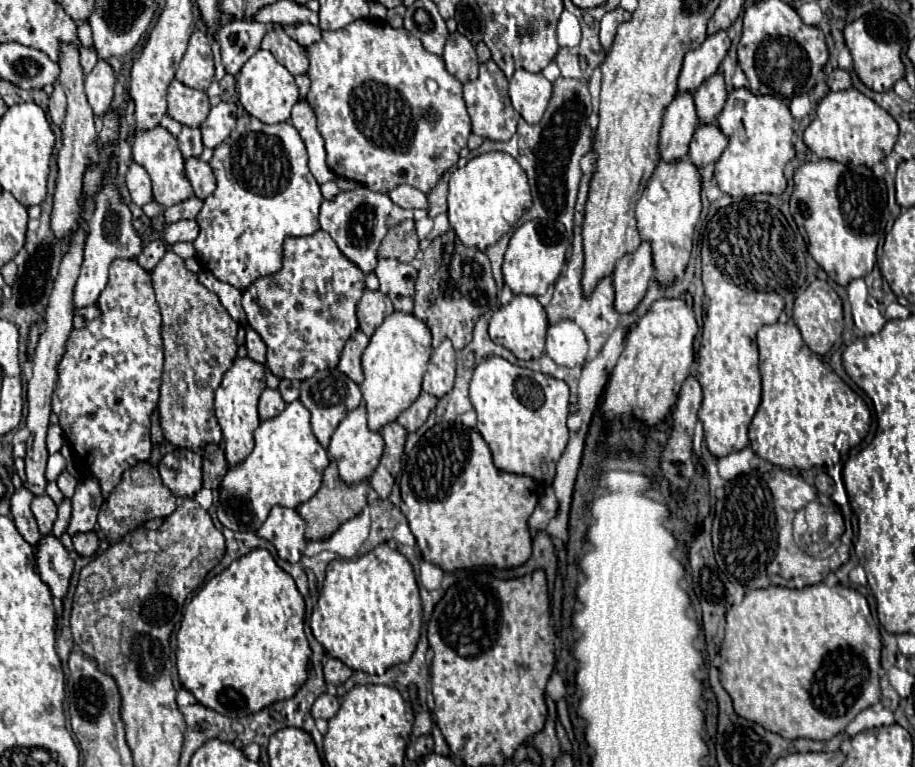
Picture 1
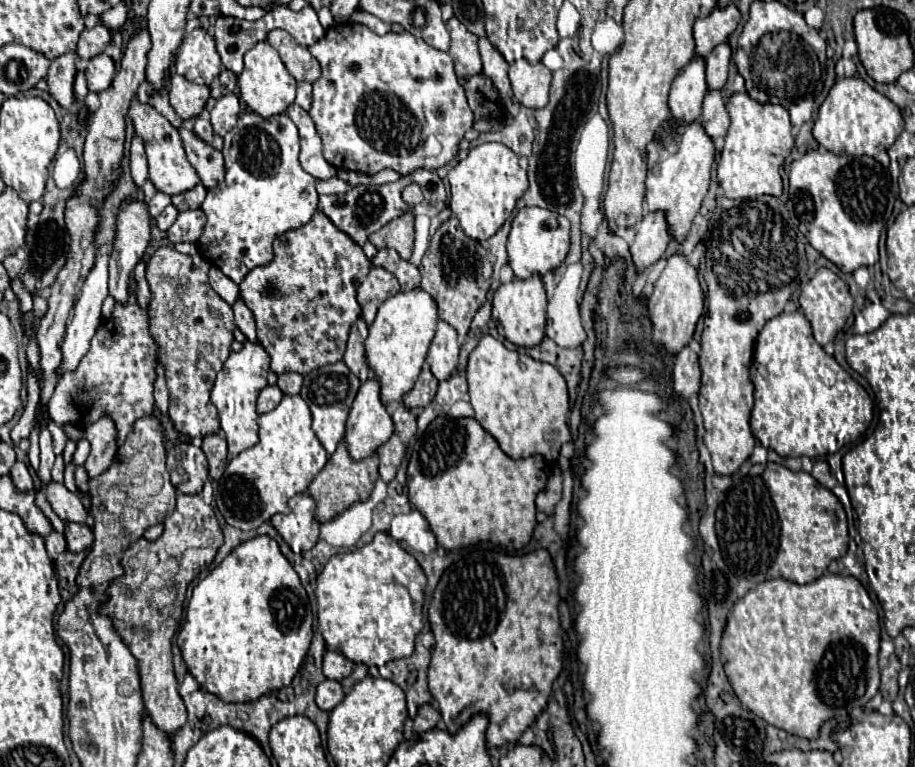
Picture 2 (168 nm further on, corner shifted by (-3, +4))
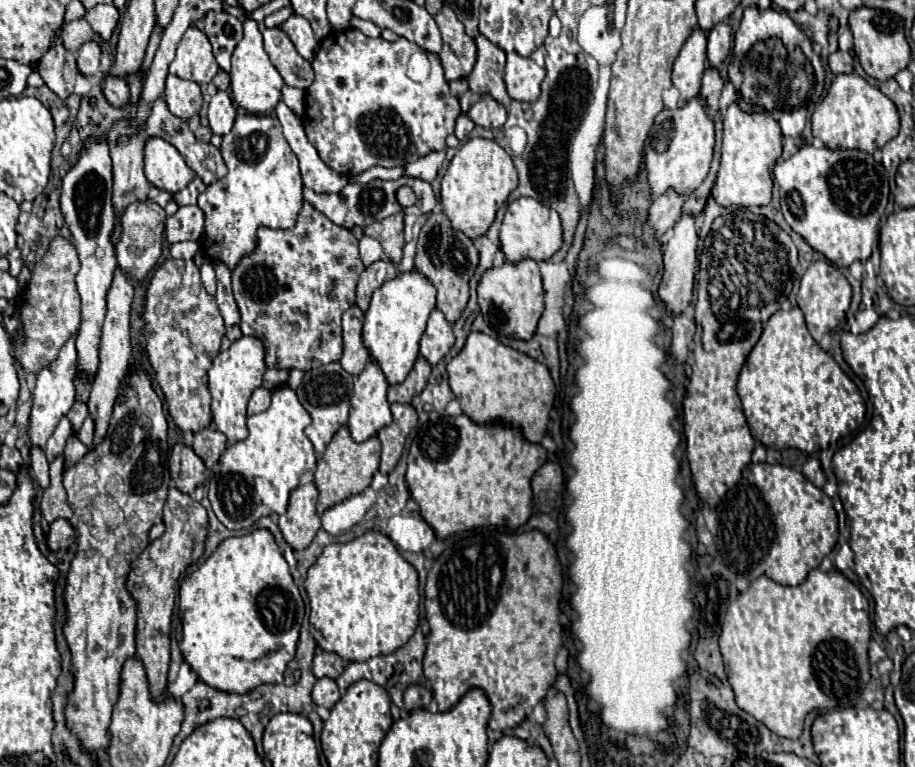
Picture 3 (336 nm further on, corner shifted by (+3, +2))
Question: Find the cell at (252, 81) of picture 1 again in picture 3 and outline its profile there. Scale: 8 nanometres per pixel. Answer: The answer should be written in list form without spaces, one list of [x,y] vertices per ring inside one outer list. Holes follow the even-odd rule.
[[[246,16],[242,26],[244,26],[244,36],[242,36],[242,40],[238,42],[238,46],[234,48],[234,54],[232,54],[230,88],[232,88],[234,100],[242,108],[246,108],[252,114],[266,114],[266,112],[274,110],[274,106],[280,102],[280,90],[284,86],[284,80],[278,74],[278,70],[272,66],[268,54],[264,52],[258,22],[252,20],[250,16]]]

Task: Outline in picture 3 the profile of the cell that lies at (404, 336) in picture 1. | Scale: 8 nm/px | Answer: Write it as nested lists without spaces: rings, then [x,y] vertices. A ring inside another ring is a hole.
[[[418,270],[400,272],[396,278],[384,282],[374,294],[364,316],[362,338],[374,360],[386,374],[388,384],[402,382],[418,358],[420,338],[426,330],[430,312],[436,306],[436,288]]]

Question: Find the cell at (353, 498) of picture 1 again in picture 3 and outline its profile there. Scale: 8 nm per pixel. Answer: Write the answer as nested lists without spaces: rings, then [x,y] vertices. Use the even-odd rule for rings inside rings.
[[[340,426],[340,430],[336,432],[336,438],[332,438],[332,442],[326,446],[326,452],[320,456],[318,460],[318,468],[314,474],[314,482],[320,490],[320,498],[318,498],[318,514],[322,514],[324,510],[332,508],[334,504],[354,496],[354,494],[362,494],[370,482],[372,476],[378,472],[378,464],[380,464],[380,440],[378,436],[372,436],[364,442],[354,442],[348,426]]]

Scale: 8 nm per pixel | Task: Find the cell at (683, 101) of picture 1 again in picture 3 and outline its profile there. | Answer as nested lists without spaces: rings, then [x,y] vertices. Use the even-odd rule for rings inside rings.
[[[696,26],[674,62],[672,84],[680,90],[680,102],[688,102],[700,92],[700,80],[706,70],[706,40],[708,32]]]

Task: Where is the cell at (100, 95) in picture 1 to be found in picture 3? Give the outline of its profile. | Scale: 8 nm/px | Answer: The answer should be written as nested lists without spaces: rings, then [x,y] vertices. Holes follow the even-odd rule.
[[[90,40],[86,42],[80,50],[78,50],[78,56],[76,56],[76,62],[78,62],[78,70],[86,76],[90,74],[96,74],[98,72],[98,66],[100,66],[100,46]]]

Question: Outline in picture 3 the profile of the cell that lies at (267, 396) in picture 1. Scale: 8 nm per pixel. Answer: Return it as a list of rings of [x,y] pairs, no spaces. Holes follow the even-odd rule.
[[[266,388],[254,390],[254,394],[252,394],[250,402],[248,402],[248,414],[252,416],[252,414],[260,414],[260,412],[268,410],[270,398],[272,398],[272,392],[270,390],[266,390]]]

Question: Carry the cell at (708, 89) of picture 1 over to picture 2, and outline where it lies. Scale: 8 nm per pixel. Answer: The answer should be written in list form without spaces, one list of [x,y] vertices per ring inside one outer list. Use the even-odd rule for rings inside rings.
[[[724,42],[712,50],[706,58],[706,84],[708,90],[722,90],[728,78],[728,64],[730,64],[730,46]]]

